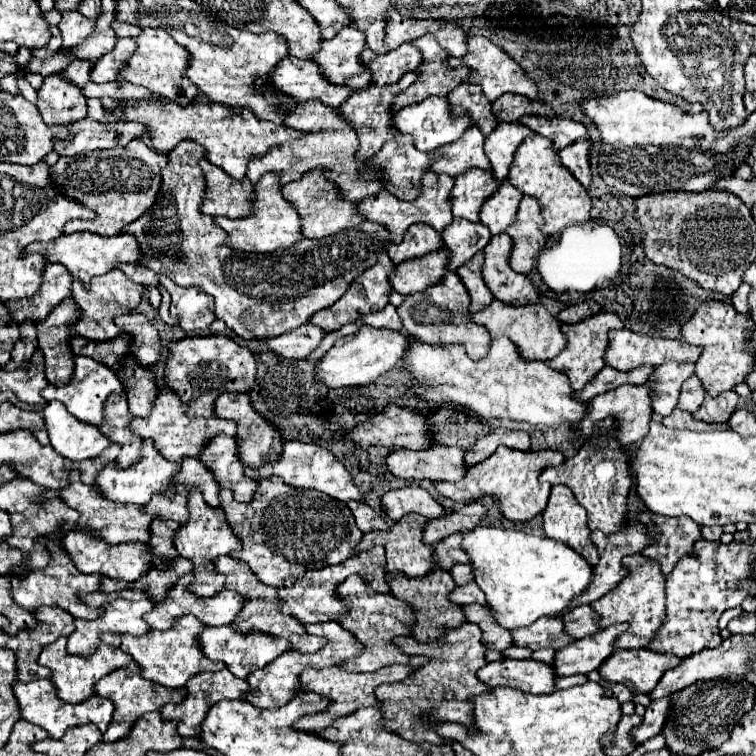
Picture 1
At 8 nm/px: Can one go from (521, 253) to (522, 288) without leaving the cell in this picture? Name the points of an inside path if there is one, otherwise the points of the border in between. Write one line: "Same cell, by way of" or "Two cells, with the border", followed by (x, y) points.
Two cells, with the border (505, 232), (511, 237), (512, 241), (508, 264), (513, 271), (527, 275)

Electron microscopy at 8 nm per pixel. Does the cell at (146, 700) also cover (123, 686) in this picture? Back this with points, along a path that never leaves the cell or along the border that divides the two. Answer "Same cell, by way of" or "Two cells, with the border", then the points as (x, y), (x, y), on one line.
Same cell, by way of (136, 689)

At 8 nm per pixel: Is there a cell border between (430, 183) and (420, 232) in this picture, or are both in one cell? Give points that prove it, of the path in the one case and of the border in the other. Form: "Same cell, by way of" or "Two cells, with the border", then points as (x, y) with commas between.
Two cells, with the border (390, 242), (401, 242), (405, 231), (411, 225), (420, 222), (427, 223), (427, 225), (430, 225), (440, 234)

